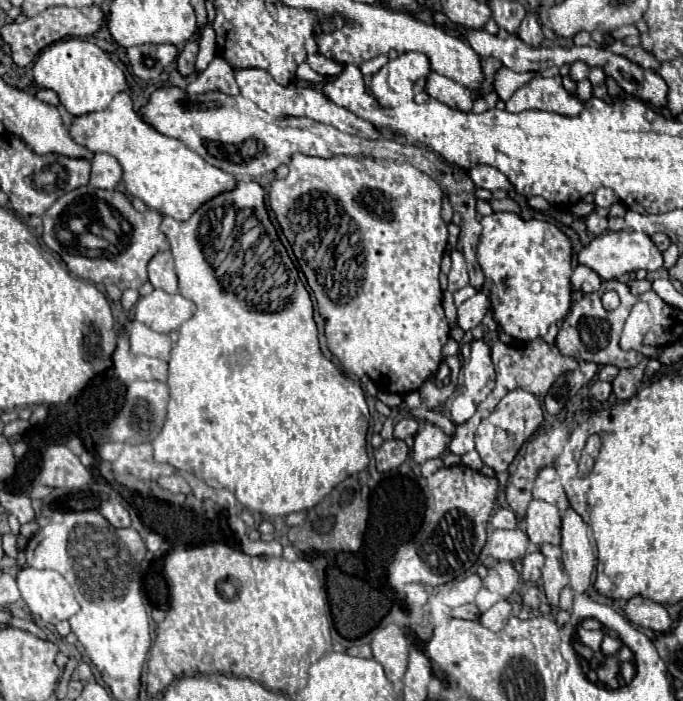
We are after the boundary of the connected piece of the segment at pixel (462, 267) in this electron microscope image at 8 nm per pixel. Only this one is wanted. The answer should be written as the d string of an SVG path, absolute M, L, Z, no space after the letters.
M452 251L452 269L448 275L448 291L456 293L464 285L468 285L468 271L466 271L466 263L464 263L464 255L460 251Z

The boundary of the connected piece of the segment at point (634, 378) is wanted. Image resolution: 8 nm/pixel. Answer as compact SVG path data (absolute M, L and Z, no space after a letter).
M640 363L638 367L632 367L632 369L620 369L618 377L612 381L614 395L620 401L630 399L638 391L638 387L642 383L642 377L644 377L644 363Z

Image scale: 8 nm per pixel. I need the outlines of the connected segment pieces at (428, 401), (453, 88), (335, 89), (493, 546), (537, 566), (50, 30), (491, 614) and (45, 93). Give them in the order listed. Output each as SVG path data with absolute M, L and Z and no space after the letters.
M428 379L422 387L420 387L420 397L422 397L422 407L424 409L436 409L440 405L444 405L444 401L452 395L452 387L436 387L434 379Z
M432 71L428 75L426 91L430 97L434 97L434 99L438 99L438 101L442 101L448 107L458 109L458 111L470 111L472 103L474 103L472 93L464 85L460 85L460 83L452 81L436 71Z
M344 65L344 71L322 83L322 93L340 107L346 107L354 115L370 121L376 127L388 123L388 111L378 105L376 97L366 89L362 71L356 65Z
M494 529L484 551L496 561L516 561L526 555L528 543L528 535L522 529Z
M532 551L522 559L522 577L526 581L538 581L540 579L540 571L544 565L544 557L540 551Z
M92 5L92 7L80 7L80 9L68 9L68 7L48 7L44 9L40 15L36 17L30 17L22 23L10 23L10 25L4 25L2 27L2 37L4 41L10 45L12 49L12 59L16 65L24 67L28 65L38 53L42 47L58 41L58 39L64 39L64 37L90 37L94 33L100 31L102 23L106 19L106 13Z
M498 601L494 607L490 607L488 611L484 611L480 615L480 623L484 627L492 629L492 631L500 631L506 625L506 621L508 621L510 615L512 615L510 603L508 601Z
M36 89L36 97L48 105L54 105L54 107L62 107L60 105L60 99L58 95L52 91L52 89Z

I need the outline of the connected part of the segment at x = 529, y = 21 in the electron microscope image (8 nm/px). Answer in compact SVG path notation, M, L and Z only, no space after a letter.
M528 13L526 19L522 21L522 27L518 31L518 37L530 45L530 47L540 47L542 41L544 41L544 33L540 29L540 23L538 23L538 17L536 13Z

